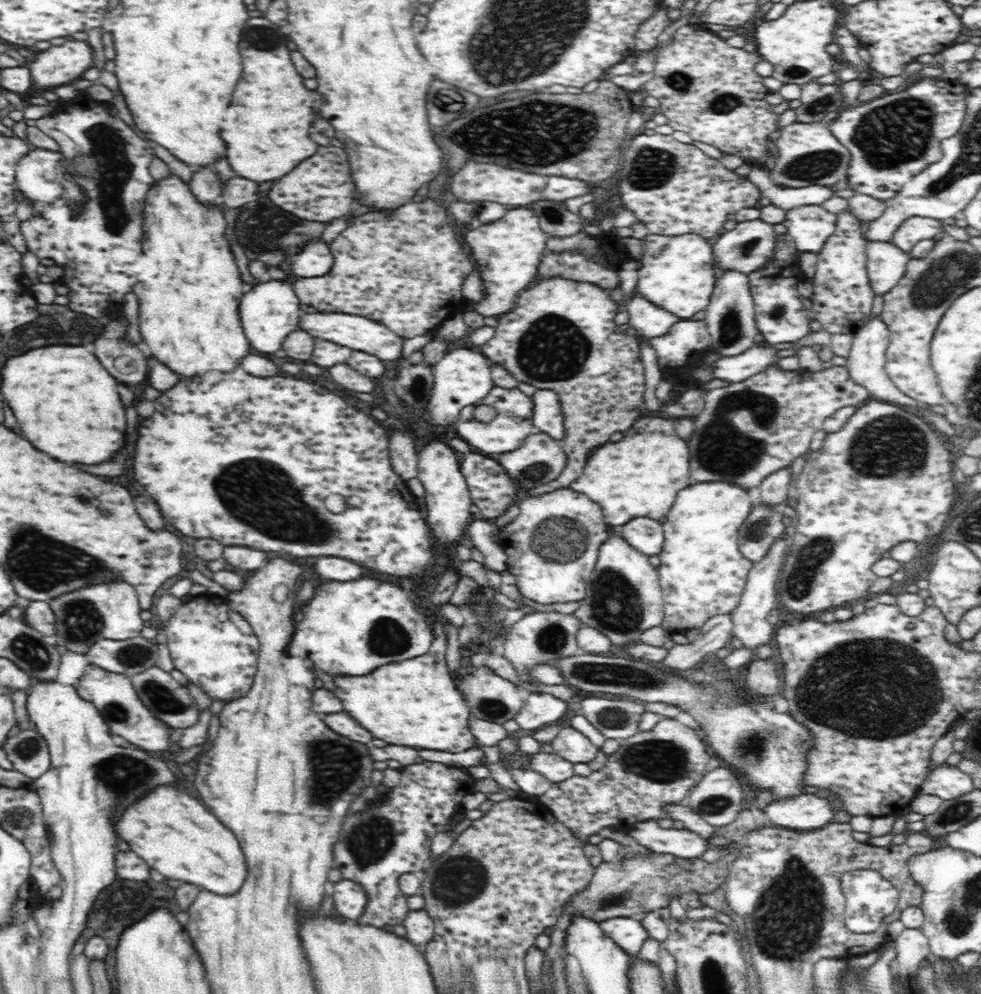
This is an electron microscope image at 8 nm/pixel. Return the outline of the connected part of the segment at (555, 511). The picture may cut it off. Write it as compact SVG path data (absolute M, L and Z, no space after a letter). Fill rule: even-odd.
M564 487L541 495L521 495L516 504L519 512L517 517L499 533L499 543L507 556L507 570L514 576L516 586L524 598L530 598L539 604L582 603L586 599L586 585L595 568L599 548L608 539L610 526L603 518L602 508L598 503L586 500L586 495ZM550 518L570 518L576 520L588 534L586 552L572 562L556 562L540 556L532 548L534 530Z

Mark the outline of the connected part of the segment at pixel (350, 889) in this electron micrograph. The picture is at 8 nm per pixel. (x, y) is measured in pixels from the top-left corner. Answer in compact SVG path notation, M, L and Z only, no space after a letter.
M343 879L331 884L330 892L338 915L354 920L358 919L365 910L368 898L365 889L357 882Z

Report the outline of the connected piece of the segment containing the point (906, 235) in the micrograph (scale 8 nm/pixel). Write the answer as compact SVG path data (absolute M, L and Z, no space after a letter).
M913 216L898 226L896 232L894 232L892 243L909 254L917 242L943 235L942 223L943 221L934 220L933 218Z

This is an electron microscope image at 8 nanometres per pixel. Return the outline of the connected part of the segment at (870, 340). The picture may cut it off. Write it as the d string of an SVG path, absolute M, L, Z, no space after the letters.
M869 319L866 325L858 329L855 334L854 343L851 348L850 355L847 357L845 368L849 370L849 375L854 381L862 386L862 388L869 390L869 397L874 397L878 401L889 402L902 406L902 404L912 404L912 406L920 406L916 400L903 394L892 379L887 374L887 348L890 342L890 330L882 323L881 319Z

